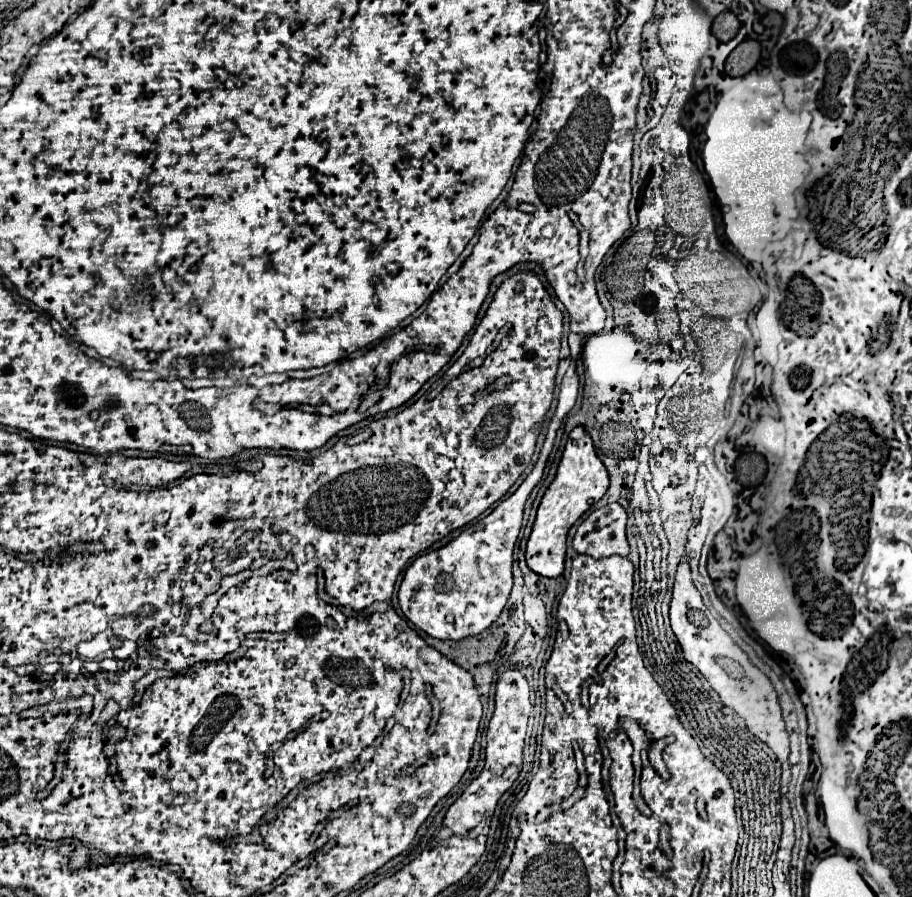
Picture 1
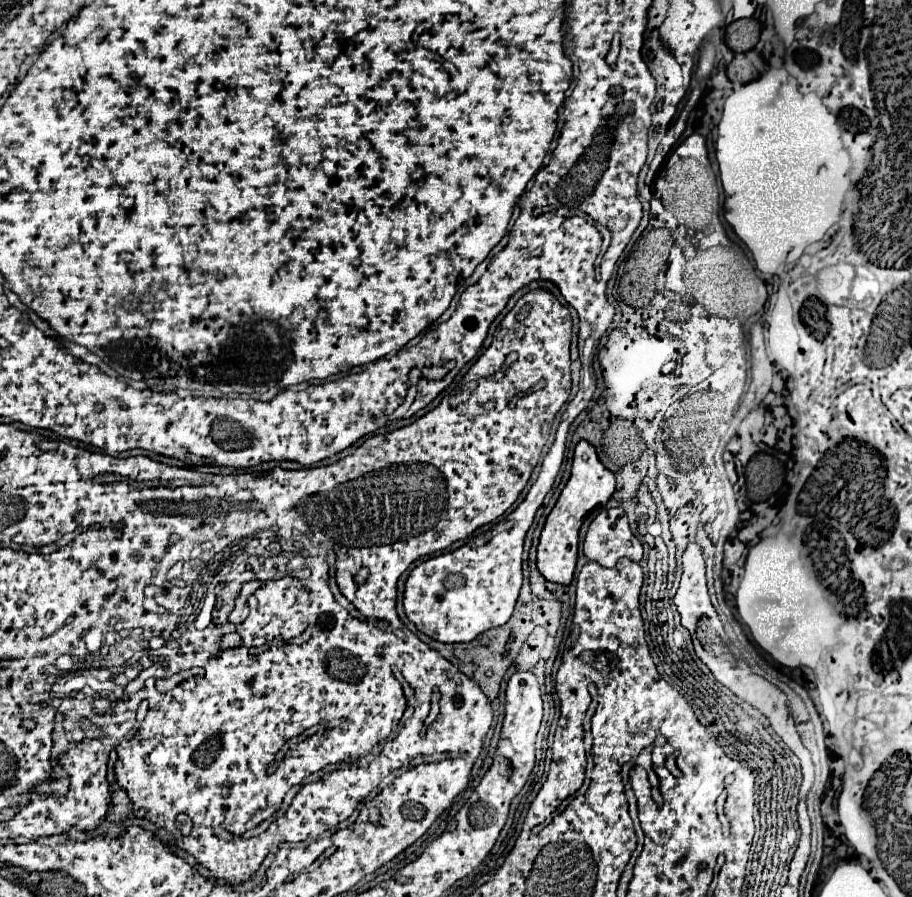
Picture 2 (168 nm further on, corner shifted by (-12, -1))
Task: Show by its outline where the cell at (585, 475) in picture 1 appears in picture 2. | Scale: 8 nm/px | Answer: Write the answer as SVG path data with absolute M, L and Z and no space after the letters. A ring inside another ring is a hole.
M580 441L576 445L576 451L574 451L572 475L570 475L566 487L562 489L554 509L546 517L546 523L544 523L544 529L542 529L542 535L540 535L538 571L542 573L544 579L548 579L552 583L560 583L560 585L570 585L570 581L574 577L576 559L578 559L578 531L580 531L582 519L596 505L606 505L608 503L608 499L614 493L614 485L616 485L614 473L608 471L600 463L598 455L596 455L596 449L590 443Z

